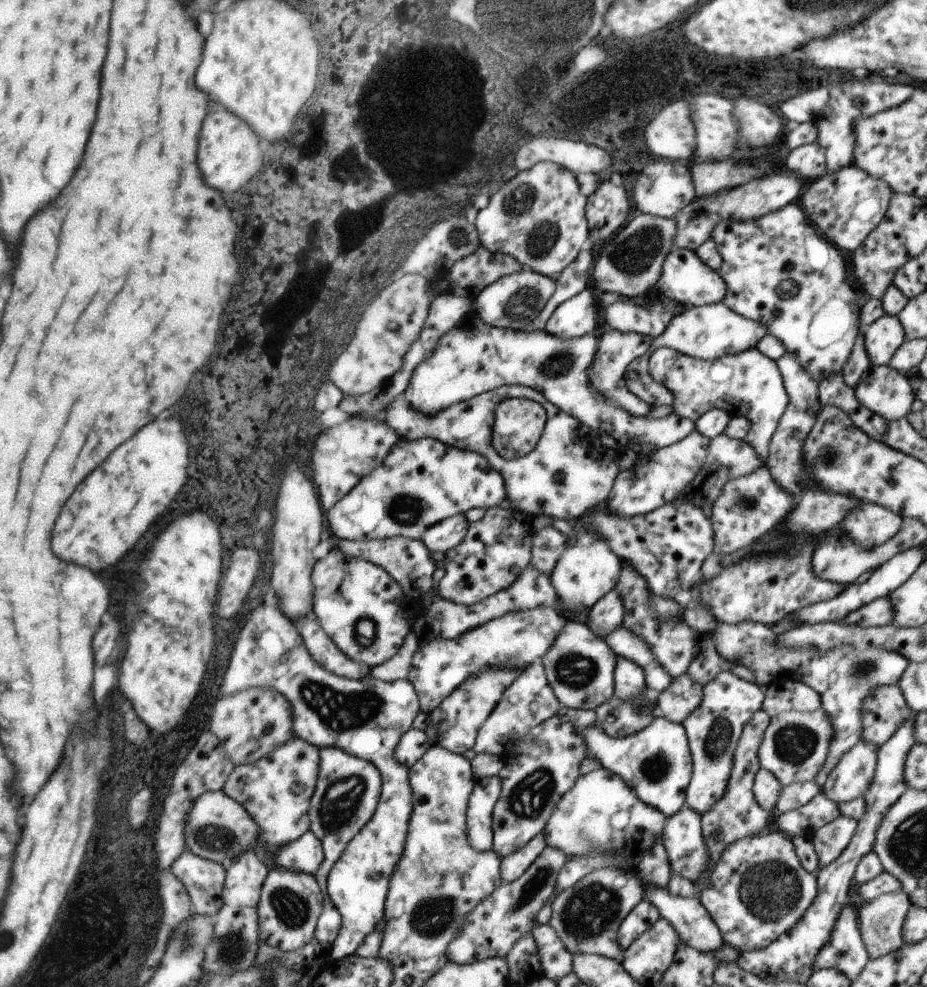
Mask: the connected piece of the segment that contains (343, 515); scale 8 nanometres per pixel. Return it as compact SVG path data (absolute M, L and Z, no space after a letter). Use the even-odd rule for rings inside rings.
M423 438L415 442L397 440L397 444L391 448L383 464L377 466L369 476L365 476L345 500L339 500L339 504L335 504L335 508L327 512L327 520L331 524L333 534L349 542L359 542L361 538L363 540L387 540L387 538L419 540L427 532L427 528L451 516L465 514L469 508L483 508L483 510L491 510L497 506L507 510L513 508L507 496L505 484L507 484L505 476L497 476L497 472L491 470L485 464L485 460L475 452L465 452L465 450L445 446L433 438Z

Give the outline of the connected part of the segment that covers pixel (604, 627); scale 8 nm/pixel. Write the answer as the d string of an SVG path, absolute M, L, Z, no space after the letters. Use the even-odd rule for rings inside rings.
M611 588L611 592L607 592L607 596L603 596L603 600L589 610L589 630L599 638L607 638L623 624L623 616L623 594L619 594L617 588Z

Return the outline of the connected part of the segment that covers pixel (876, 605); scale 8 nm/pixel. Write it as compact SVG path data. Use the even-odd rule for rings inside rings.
M885 596L885 598L873 600L865 608L859 608L859 612L851 612L845 622L853 626L861 626L865 630L865 628L891 626L893 620L895 620L895 608L891 606L891 598Z

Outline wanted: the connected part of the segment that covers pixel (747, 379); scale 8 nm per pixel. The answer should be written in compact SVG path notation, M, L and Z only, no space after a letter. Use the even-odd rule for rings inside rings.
M663 346L653 350L647 362L649 378L669 390L673 398L673 414L679 418L697 422L709 410L721 410L729 418L745 418L749 428L743 440L755 450L755 454L759 454L763 464L771 452L771 440L779 428L779 418L789 402L777 368L779 366L771 358L765 358L755 348L733 356L723 356L723 360L701 362L681 354L677 348Z

